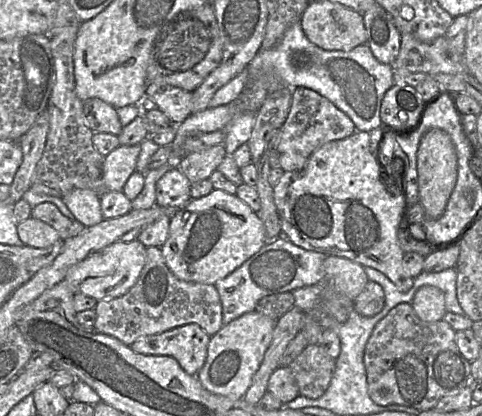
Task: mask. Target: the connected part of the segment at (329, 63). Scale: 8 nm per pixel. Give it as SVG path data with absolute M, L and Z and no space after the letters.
M300 21L286 30L277 46L258 51L250 63L249 82L262 70L275 70L282 86L306 87L318 92L347 114L357 131L365 132L383 126L381 103L387 90L395 85L394 65L379 62L368 44L360 44L350 51L324 50L309 41Z

